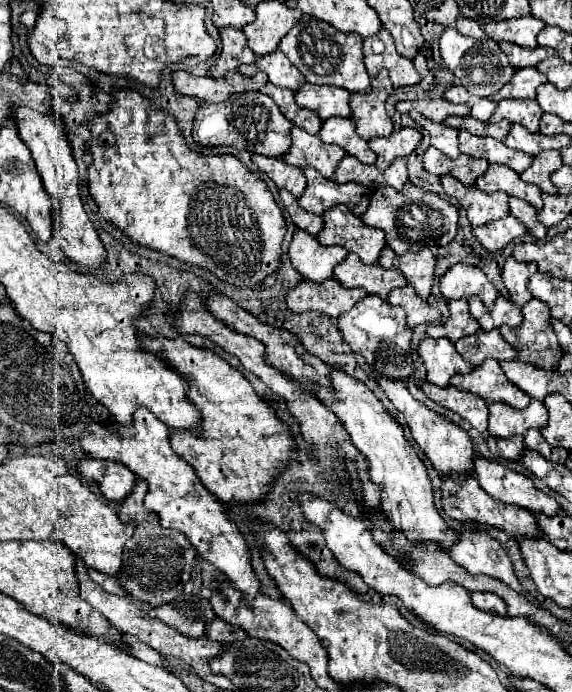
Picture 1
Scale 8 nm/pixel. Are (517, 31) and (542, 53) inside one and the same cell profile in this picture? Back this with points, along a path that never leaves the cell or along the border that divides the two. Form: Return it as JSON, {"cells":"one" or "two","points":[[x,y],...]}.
{"cells":"two","points":[[499,43],[506,41],[507,43],[517,44],[519,47],[529,49],[539,47]]}

